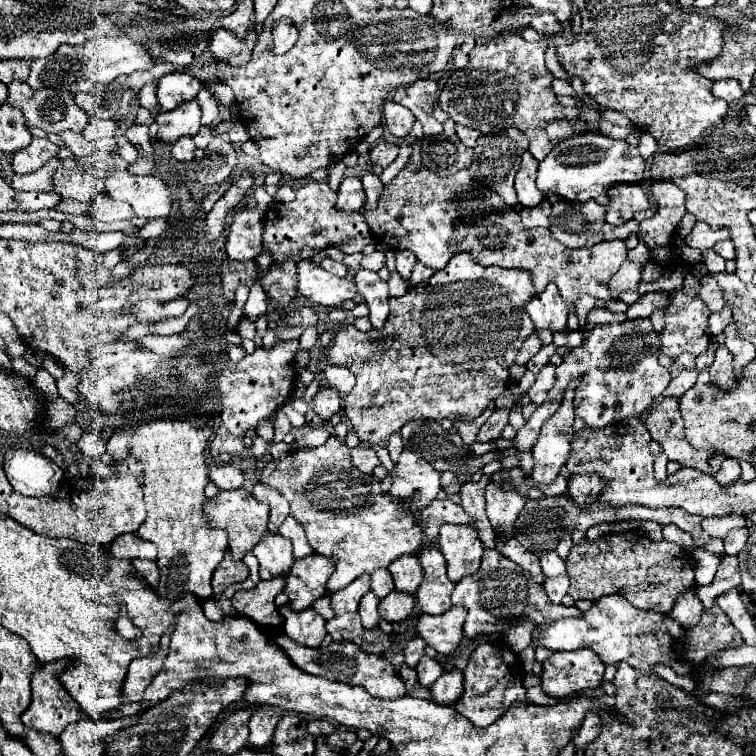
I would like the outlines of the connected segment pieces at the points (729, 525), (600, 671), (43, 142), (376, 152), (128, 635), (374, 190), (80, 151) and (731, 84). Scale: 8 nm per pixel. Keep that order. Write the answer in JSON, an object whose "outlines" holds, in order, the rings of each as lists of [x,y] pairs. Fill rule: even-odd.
{"outlines":[[[[726,515],[726,517],[708,517],[702,519],[702,529],[710,535],[710,537],[718,537],[724,539],[728,535],[728,531],[736,529],[736,527],[746,527],[746,517],[744,515]]],[[[592,649],[556,651],[542,667],[542,689],[550,697],[566,697],[574,691],[594,689],[602,683],[606,669]]],[[[34,137],[28,147],[24,147],[24,149],[20,149],[20,151],[14,153],[12,169],[14,169],[14,173],[18,173],[18,175],[32,173],[32,171],[40,169],[48,159],[56,157],[58,151],[60,151],[60,149],[58,149],[54,143],[50,143],[48,139]]],[[[378,143],[372,151],[370,151],[370,161],[372,163],[378,163],[382,167],[390,165],[394,159],[398,157],[398,147],[392,145],[392,143]]],[[[122,607],[120,615],[118,615],[118,619],[116,619],[116,633],[118,633],[120,637],[124,637],[124,639],[136,639],[136,637],[138,637],[138,627],[126,617],[124,607]]],[[[368,171],[368,173],[362,177],[362,183],[364,183],[364,193],[366,193],[366,207],[368,207],[368,209],[374,209],[384,185],[382,185],[380,177],[374,175],[372,171]]],[[[64,131],[64,133],[60,133],[60,137],[64,139],[66,147],[70,147],[70,151],[72,151],[76,157],[86,157],[86,155],[92,155],[92,153],[96,153],[96,151],[98,151],[96,141],[86,139],[82,133]]],[[[722,79],[722,81],[714,81],[712,83],[712,93],[728,103],[734,103],[734,101],[740,101],[744,97],[744,91],[740,89],[738,81],[732,81],[732,79]]]]}

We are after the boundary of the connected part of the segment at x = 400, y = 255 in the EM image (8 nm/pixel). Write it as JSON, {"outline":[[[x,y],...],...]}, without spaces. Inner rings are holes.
{"outline":[[[394,251],[394,257],[396,257],[396,271],[404,279],[410,279],[410,273],[412,273],[412,267],[416,263],[416,257],[410,251]]]}

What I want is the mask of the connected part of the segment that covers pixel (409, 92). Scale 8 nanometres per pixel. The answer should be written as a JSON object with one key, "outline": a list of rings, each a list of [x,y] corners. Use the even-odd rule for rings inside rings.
{"outline":[[[422,79],[408,89],[396,89],[396,93],[392,93],[392,101],[408,107],[414,117],[424,125],[424,135],[434,137],[442,133],[442,123],[432,117],[432,107],[438,101],[436,81]]]}

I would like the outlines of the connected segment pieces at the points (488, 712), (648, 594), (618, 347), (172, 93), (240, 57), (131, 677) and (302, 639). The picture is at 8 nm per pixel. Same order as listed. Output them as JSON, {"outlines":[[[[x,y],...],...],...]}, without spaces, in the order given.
{"outlines":[[[[484,643],[474,649],[464,669],[464,693],[456,701],[454,709],[472,721],[476,727],[488,727],[500,715],[508,711],[510,705],[526,701],[526,689],[522,685],[522,675],[518,675],[518,655],[504,643]]],[[[640,531],[608,533],[600,539],[582,539],[566,557],[566,573],[570,577],[568,595],[572,599],[598,601],[604,595],[618,593],[632,605],[668,615],[676,599],[686,591],[696,591],[694,569],[688,551],[670,541],[652,541]]],[[[626,319],[622,323],[594,325],[586,331],[580,347],[570,349],[562,357],[562,365],[556,367],[556,383],[548,391],[550,399],[560,399],[570,381],[578,379],[580,385],[574,389],[574,435],[580,429],[604,429],[616,421],[638,417],[670,383],[670,373],[658,363],[660,335],[654,331],[652,321]]],[[[168,73],[158,79],[158,103],[162,111],[172,111],[180,103],[194,99],[198,91],[204,87],[204,83],[188,73]]],[[[218,29],[208,39],[208,49],[216,57],[216,61],[224,61],[226,65],[240,67],[250,61],[250,53],[254,49],[254,43],[256,43],[254,31],[248,35],[246,41],[238,41],[234,33],[230,33],[226,29]]],[[[170,629],[168,633],[164,633],[164,637],[160,639],[160,649],[156,653],[152,653],[152,657],[142,657],[136,659],[128,665],[128,673],[122,685],[122,699],[124,702],[141,701],[143,692],[146,687],[154,679],[154,673],[158,669],[162,669],[162,661],[168,655],[168,641],[170,641]]],[[[286,603],[280,607],[280,615],[284,617],[284,633],[300,645],[318,647],[326,637],[326,621],[312,607],[304,611],[294,611]]]]}

